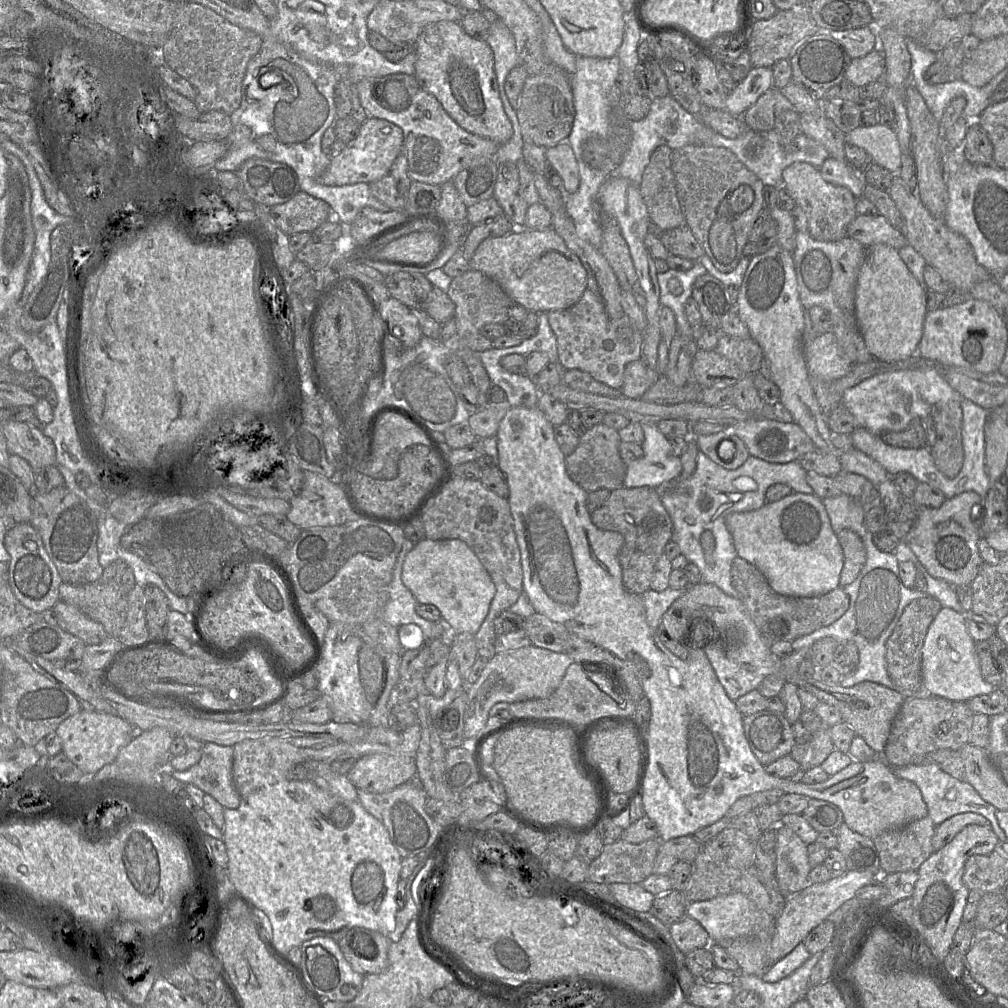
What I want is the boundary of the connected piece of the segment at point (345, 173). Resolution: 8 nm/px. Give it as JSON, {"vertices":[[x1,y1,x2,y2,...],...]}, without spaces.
{"vertices":[[369,117,360,125,358,136,352,141,345,143,345,148,336,156,330,157,328,168,320,174,317,182,327,186,343,186,355,183,371,184,390,174,390,169,396,157,402,152,404,135,402,129,384,119]]}

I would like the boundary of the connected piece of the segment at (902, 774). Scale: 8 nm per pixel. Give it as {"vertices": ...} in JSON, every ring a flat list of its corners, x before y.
{"vertices":[[935,764,906,765,892,768,898,777,912,781,919,788,922,798,928,808,928,816,935,826,938,826,954,815,973,812,984,816,989,821,1000,844,1007,842,1005,833,999,826,995,816,997,809,984,801,969,783,952,777]]}

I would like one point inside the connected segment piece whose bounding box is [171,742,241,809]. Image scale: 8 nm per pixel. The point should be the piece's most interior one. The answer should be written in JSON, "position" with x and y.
{"position":[212,774]}

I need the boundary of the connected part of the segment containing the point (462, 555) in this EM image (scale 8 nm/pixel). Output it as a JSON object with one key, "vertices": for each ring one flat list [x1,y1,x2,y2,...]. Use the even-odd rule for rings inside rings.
{"vertices":[[424,538,406,555,402,582,418,603,432,604,455,633,476,635,495,596,495,584,472,549,459,539]]}

